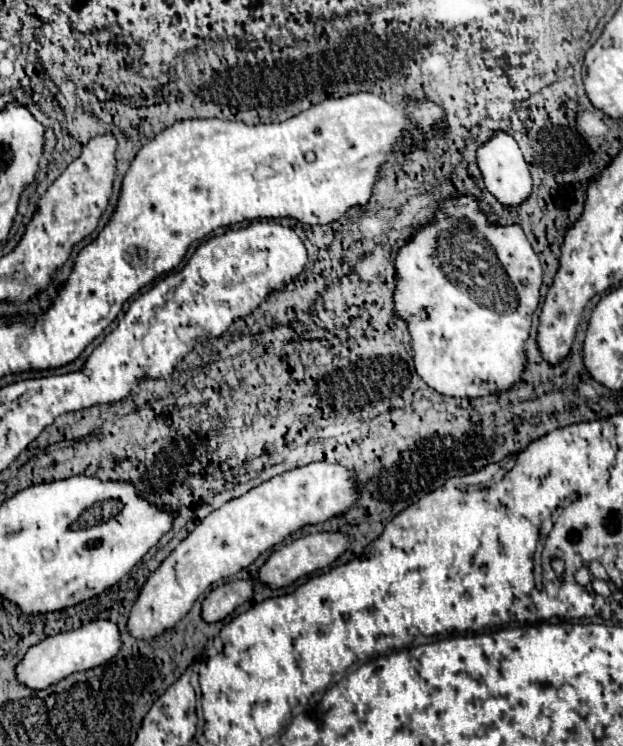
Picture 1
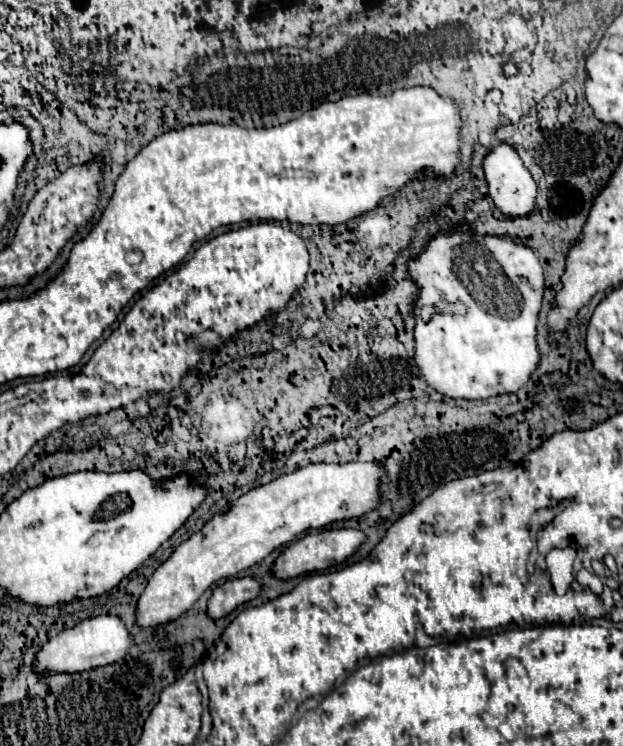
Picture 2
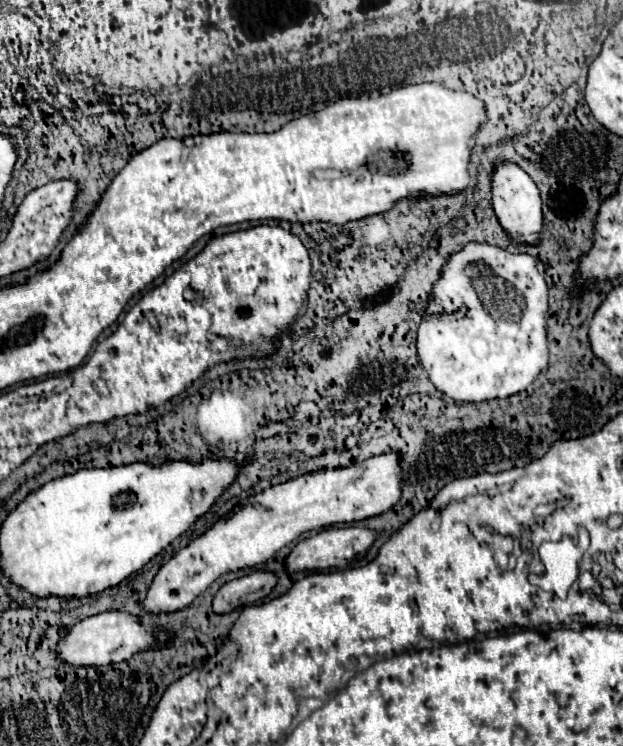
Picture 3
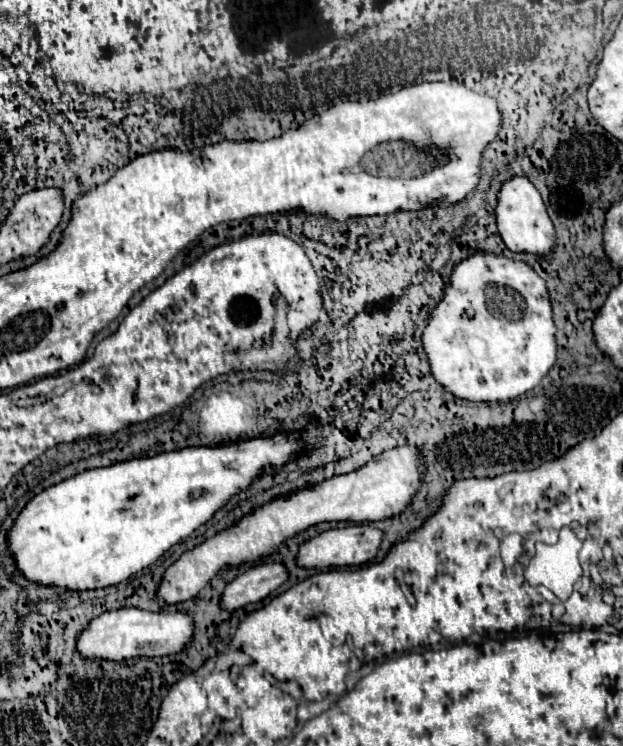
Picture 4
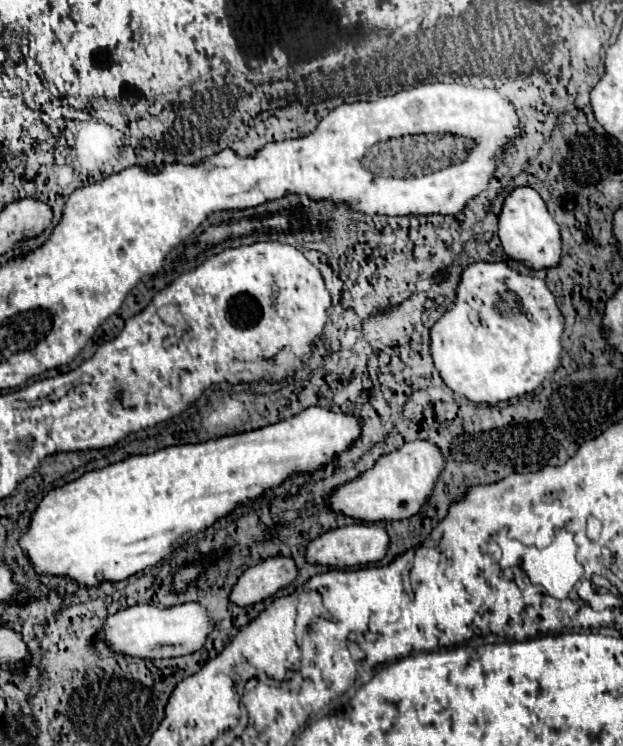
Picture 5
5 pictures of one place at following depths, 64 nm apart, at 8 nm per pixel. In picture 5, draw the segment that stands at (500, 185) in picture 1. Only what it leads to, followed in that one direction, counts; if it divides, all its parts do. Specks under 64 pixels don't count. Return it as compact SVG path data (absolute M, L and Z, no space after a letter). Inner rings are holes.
M518 186L512 192L508 192L502 212L498 214L498 236L502 240L504 252L514 258L522 260L532 268L552 268L560 262L560 230L558 224L552 220L550 212L546 210L544 200L540 194L530 186Z

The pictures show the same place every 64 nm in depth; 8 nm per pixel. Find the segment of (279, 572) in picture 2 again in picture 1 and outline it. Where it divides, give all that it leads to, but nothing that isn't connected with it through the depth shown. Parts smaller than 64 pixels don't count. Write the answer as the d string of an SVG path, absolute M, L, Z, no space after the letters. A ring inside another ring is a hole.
M320 532L320 534L308 534L302 536L278 550L274 550L268 560L258 568L258 576L256 580L260 584L266 584L268 588L286 588L292 582L296 582L302 576L312 574L314 570L326 568L328 564L332 564L342 552L346 552L348 548L348 536L342 536L340 532Z

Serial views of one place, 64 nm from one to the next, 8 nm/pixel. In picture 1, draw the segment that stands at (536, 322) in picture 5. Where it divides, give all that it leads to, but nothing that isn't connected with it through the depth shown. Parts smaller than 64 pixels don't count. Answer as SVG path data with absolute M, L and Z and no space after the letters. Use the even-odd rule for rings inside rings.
M450 194L438 204L434 220L422 226L414 236L406 240L406 244L398 250L394 260L394 316L400 316L408 324L408 332L412 338L412 352L416 362L416 372L420 378L444 396L454 398L478 398L490 396L500 390L512 388L512 384L520 378L524 370L522 348L530 332L532 312L540 302L540 286L542 286L542 266L532 250L524 230L520 224L500 226L490 222L488 216L480 210L480 200L472 194ZM465 219L465 220L464 220ZM480 232L486 236L480 236ZM440 240L440 252L436 252ZM490 242L490 244L488 244ZM492 246L496 252L492 252ZM434 256L440 260L440 268L434 264ZM498 256L498 260L496 260ZM500 262L504 268L500 268ZM504 270L508 276L504 276ZM444 278L452 280L452 284ZM508 278L512 284L508 284ZM512 286L516 290L516 300L506 300L502 306L482 306L478 302L492 302L494 296L512 296ZM478 300L478 302L476 302Z

